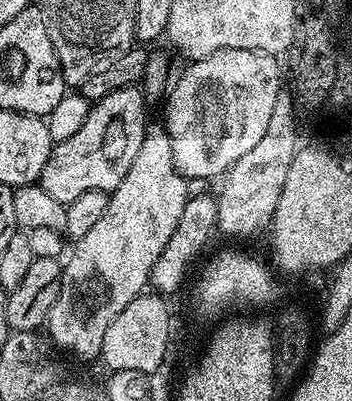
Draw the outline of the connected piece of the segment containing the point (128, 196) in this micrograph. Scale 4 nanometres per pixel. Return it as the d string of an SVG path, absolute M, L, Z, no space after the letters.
M150 123L145 129L145 141L135 154L135 162L131 162L131 170L123 182L114 192L109 193L107 202L107 214L95 222L95 227L83 238L72 245L68 253L69 261L64 261L61 269L61 285L59 286L59 298L55 298L55 306L51 306L51 314L47 325L47 336L58 348L66 348L85 360L96 361L101 355L103 346L103 334L107 334L107 326L131 302L136 296L146 291L151 266L163 254L163 246L175 234L175 226L179 226L179 217L183 214L183 206L189 201L191 195L190 181L182 176L175 166L173 147L169 133L160 123Z

